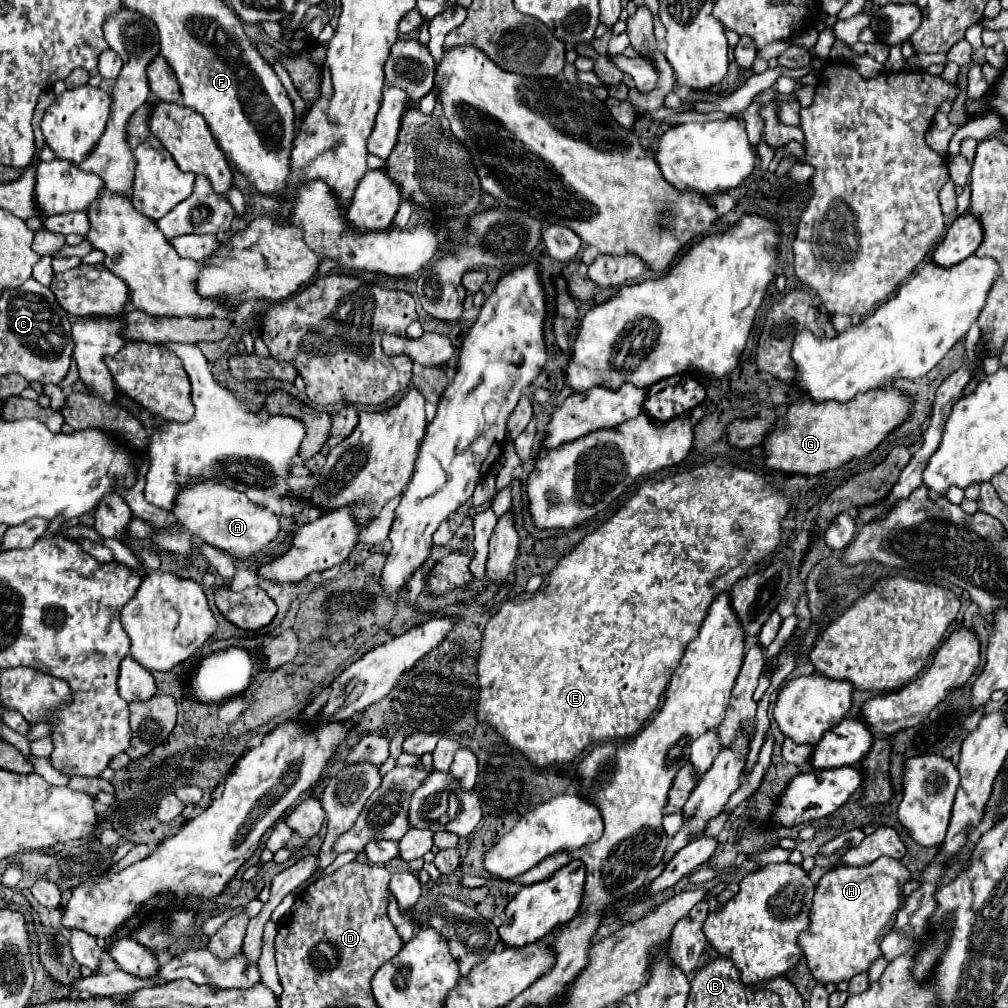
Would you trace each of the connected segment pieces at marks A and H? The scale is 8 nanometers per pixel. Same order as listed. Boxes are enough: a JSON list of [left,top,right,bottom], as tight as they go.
[[173,481,281,559],[799,857,909,983]]

